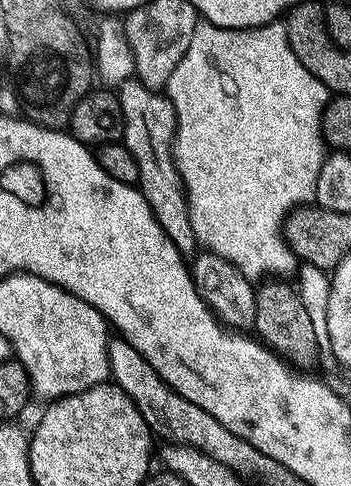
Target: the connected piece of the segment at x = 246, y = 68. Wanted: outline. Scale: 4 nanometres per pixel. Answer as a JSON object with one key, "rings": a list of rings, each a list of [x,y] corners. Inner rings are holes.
{"rings":[[[275,22],[259,28],[221,28],[215,24],[198,23],[192,34],[192,42],[188,42],[188,50],[184,58],[180,58],[180,62],[172,70],[164,86],[164,92],[170,97],[176,114],[178,125],[174,131],[174,161],[178,167],[182,185],[186,188],[192,230],[196,234],[198,244],[220,258],[235,262],[243,262],[242,260],[293,261],[294,251],[286,245],[286,238],[282,234],[282,221],[292,208],[309,205],[316,194],[316,174],[320,174],[324,155],[321,118],[328,101],[328,88],[321,80],[314,77],[300,62],[300,58],[296,58],[296,54],[292,52],[285,23]]]}

